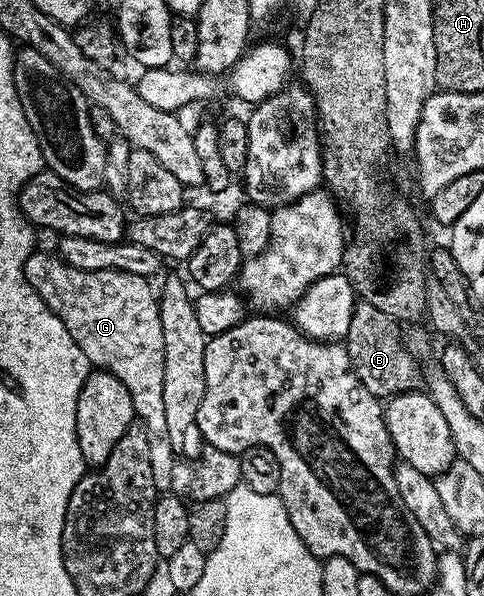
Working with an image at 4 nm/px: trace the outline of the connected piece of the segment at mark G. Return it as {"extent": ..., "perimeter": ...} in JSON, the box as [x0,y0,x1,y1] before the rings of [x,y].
{"extent":[25,252,175,492],"perimeter":[[[35,252],[25,261],[25,279],[35,292],[63,320],[71,340],[83,348],[90,367],[105,370],[116,376],[131,396],[136,421],[147,432],[147,449],[151,451],[151,476],[155,476],[158,491],[165,492],[173,484],[173,463],[175,455],[171,439],[167,436],[167,420],[163,405],[163,324],[157,307],[159,298],[152,290],[150,279],[140,278],[131,272],[118,270],[84,270],[64,257]]]}

